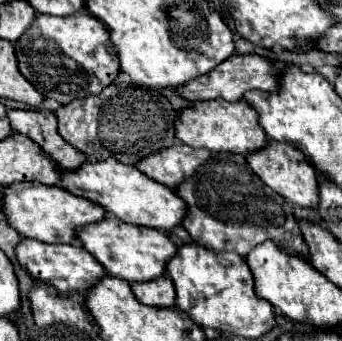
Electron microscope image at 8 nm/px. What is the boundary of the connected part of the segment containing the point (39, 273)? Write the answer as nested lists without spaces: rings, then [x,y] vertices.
[[[22,238],[22,242],[16,246],[16,260],[32,278],[52,284],[62,294],[72,290],[86,292],[104,276],[104,268],[100,266],[100,262],[80,244],[44,244],[38,240]]]

